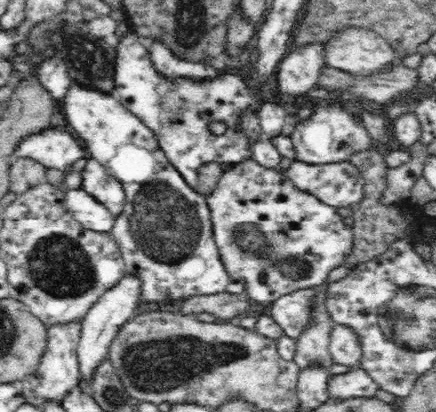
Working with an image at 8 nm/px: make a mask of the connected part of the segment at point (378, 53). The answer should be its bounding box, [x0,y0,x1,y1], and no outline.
[321,29,403,74]

